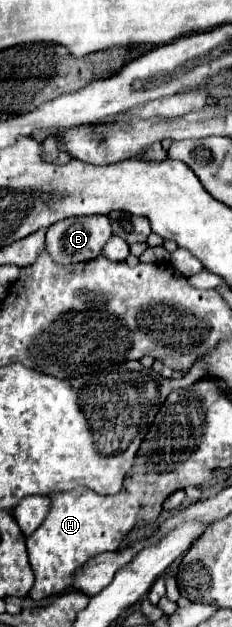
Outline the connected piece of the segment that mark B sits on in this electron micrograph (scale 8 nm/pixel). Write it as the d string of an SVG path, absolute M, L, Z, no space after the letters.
M76 216L76 218L66 218L60 220L58 224L52 224L46 232L46 250L50 258L56 264L78 264L78 262L88 262L98 258L102 246L108 242L112 236L110 230L110 220L108 216Z

